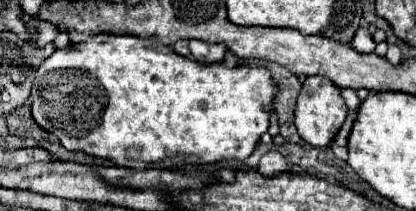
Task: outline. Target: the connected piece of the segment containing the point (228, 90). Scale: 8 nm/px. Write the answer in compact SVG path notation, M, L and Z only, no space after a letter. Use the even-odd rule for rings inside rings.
M100 33L71 48L55 50L39 66L31 90L31 110L35 122L55 134L67 150L81 150L111 160L117 166L129 166L127 148L135 144L141 148L141 160L145 164L161 162L165 168L173 169L186 164L247 158L269 128L277 92L279 88L271 72L263 66L203 66L156 40Z

